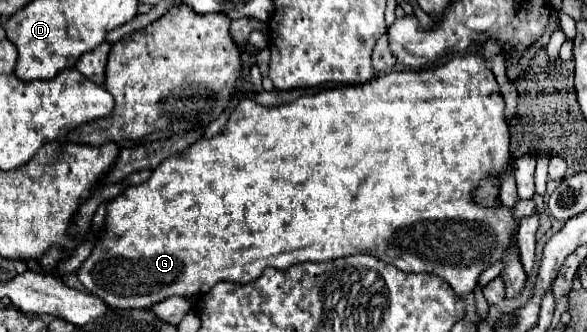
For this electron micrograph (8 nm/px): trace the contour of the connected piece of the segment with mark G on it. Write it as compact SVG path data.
M464 55L454 57L452 61L420 71L390 71L384 75L374 77L372 81L362 84L340 84L338 87L325 89L318 95L298 97L296 101L282 103L282 105L260 105L252 99L242 99L236 111L230 115L224 129L210 137L198 139L190 149L166 159L158 169L152 171L150 179L140 185L128 187L118 199L106 205L106 219L102 227L102 237L94 245L90 257L78 269L78 281L98 299L108 303L112 309L126 309L126 307L152 307L158 301L164 301L172 295L180 297L200 297L200 293L208 293L218 281L230 283L252 283L256 281L266 267L274 269L288 269L296 263L320 263L332 261L346 255L368 253L374 255L390 265L396 265L402 271L410 273L436 273L444 277L450 287L458 293L474 291L478 283L478 275L498 259L506 261L502 277L506 281L508 299L522 293L526 283L526 273L520 263L518 247L512 245L512 229L520 223L522 217L534 211L534 201L519 199L514 211L498 205L498 209L484 209L472 201L472 193L478 187L480 179L486 175L504 175L510 161L510 133L504 121L504 99L498 91L498 83L494 73L490 71L488 63L480 55Z

